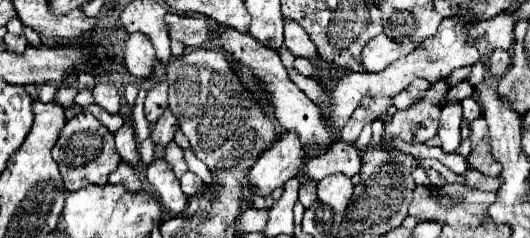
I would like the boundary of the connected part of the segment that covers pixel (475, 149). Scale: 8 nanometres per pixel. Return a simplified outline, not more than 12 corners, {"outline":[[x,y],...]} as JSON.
{"outline":[[485,118],[471,122],[469,168],[499,176]]}

